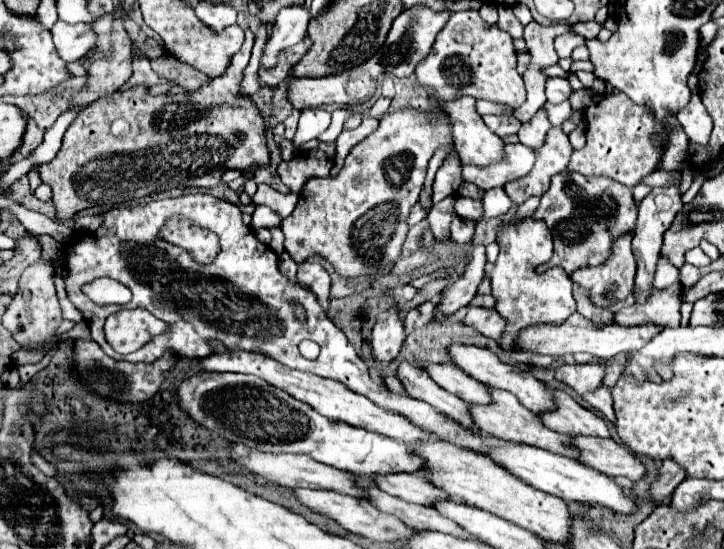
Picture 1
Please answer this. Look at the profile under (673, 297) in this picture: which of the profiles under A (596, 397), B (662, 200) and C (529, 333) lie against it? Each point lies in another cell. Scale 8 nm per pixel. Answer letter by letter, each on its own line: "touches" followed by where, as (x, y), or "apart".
A: apart
B: touches (646, 298)
C: touches (639, 323)

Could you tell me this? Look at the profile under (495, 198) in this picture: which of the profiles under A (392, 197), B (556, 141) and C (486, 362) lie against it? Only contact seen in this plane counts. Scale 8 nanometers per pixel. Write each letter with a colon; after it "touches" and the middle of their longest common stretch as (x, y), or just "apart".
A: apart
B: touches (507, 195)
C: apart

